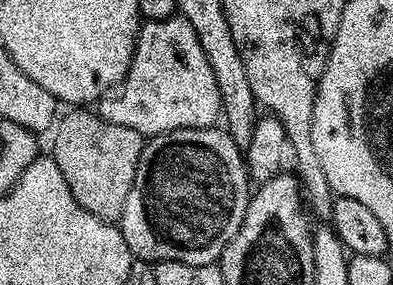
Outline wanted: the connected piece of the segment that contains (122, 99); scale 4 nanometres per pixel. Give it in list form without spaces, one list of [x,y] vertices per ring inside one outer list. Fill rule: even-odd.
[[[181,17],[141,24],[129,74],[116,93],[103,98],[100,103],[102,118],[116,125],[128,125],[128,129],[136,129],[136,133],[144,137],[162,135],[166,131],[215,126],[221,109],[212,65],[208,65],[208,57],[204,57],[204,49],[200,41],[196,41],[192,25]]]

